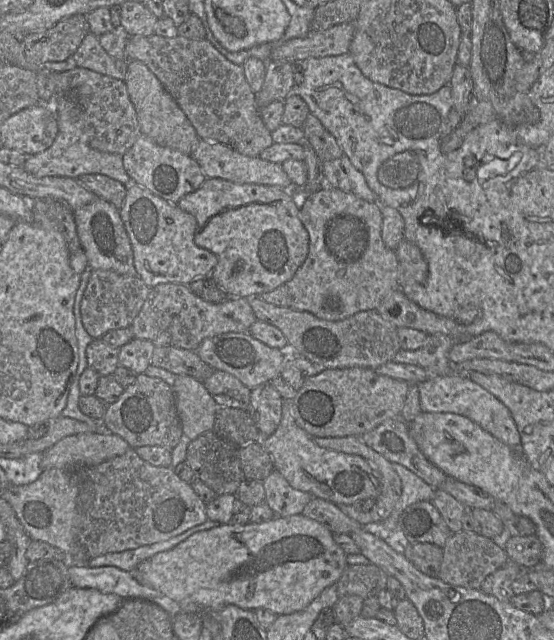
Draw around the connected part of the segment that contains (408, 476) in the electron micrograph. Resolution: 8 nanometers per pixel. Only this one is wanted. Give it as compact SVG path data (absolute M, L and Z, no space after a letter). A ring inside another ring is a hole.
M392 463L392 467L401 479L402 494L390 516L383 520L381 525L387 531L394 532L402 512L415 502L431 501L435 488L401 464Z

